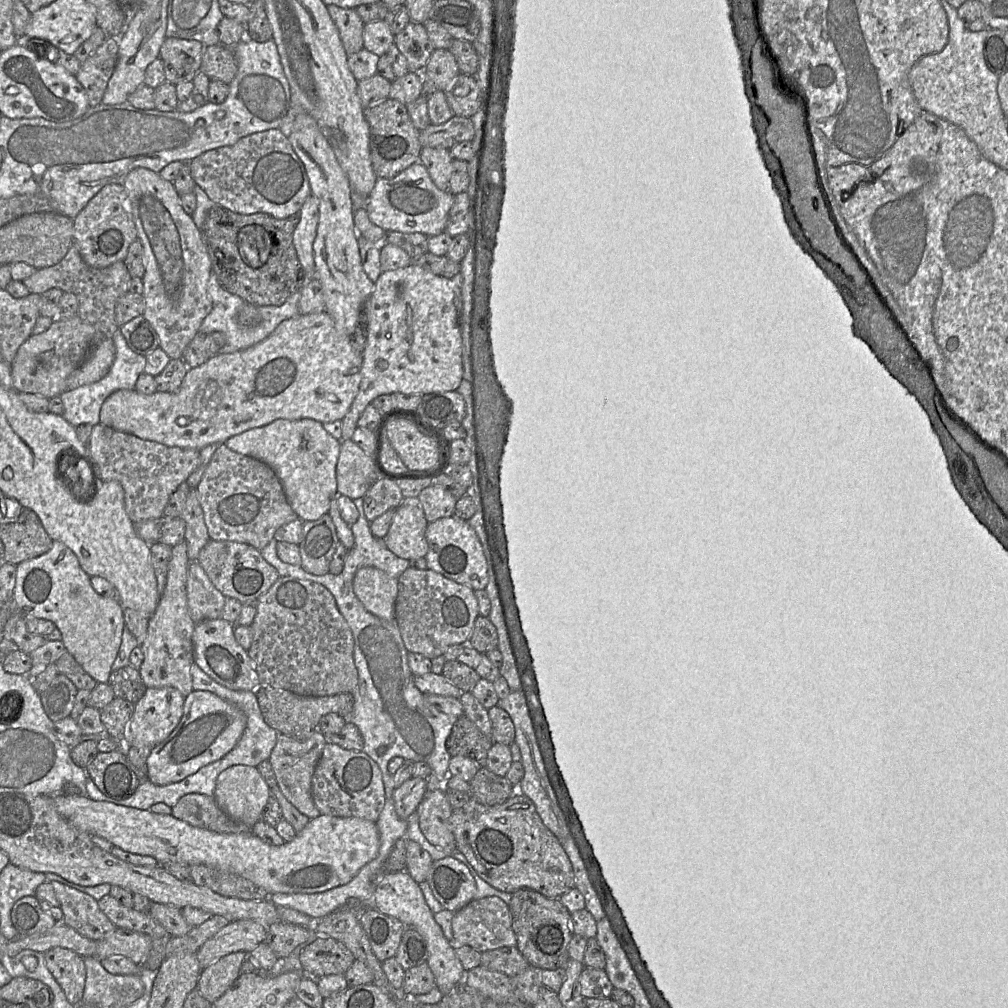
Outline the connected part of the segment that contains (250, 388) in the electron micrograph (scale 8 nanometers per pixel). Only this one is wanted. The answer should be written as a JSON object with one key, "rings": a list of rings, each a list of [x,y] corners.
{"rings":[[[326,312],[297,315],[281,322],[276,329],[263,341],[241,351],[233,353],[218,353],[210,357],[205,363],[195,368],[189,368],[180,387],[174,392],[156,391],[153,394],[142,394],[135,389],[121,389],[112,393],[105,399],[100,409],[100,424],[109,426],[115,430],[129,433],[143,440],[158,442],[169,447],[191,448],[200,451],[204,447],[213,444],[224,444],[230,437],[241,434],[249,429],[265,426],[277,419],[300,420],[314,419],[321,423],[342,420],[349,412],[355,400],[361,383],[361,369],[363,353],[357,351],[351,337],[340,333],[332,317]]]}

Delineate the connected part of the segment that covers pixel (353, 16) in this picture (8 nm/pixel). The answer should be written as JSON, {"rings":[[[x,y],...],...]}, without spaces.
{"rings":[[[327,5],[328,12],[338,28],[339,35],[348,56],[363,49],[365,23],[355,9]]]}

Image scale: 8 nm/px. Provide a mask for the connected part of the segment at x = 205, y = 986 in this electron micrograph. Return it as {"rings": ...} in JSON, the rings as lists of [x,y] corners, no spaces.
{"rings":[[[243,951],[230,953],[201,970],[196,990],[214,1003],[237,980],[244,959],[250,955]]]}

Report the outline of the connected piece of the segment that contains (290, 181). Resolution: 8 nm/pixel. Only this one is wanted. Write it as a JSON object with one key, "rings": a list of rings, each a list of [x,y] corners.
{"rings":[[[279,129],[253,133],[232,145],[208,150],[188,164],[195,183],[204,190],[213,205],[236,213],[266,213],[283,219],[299,213],[311,195],[304,164],[288,137]]]}

